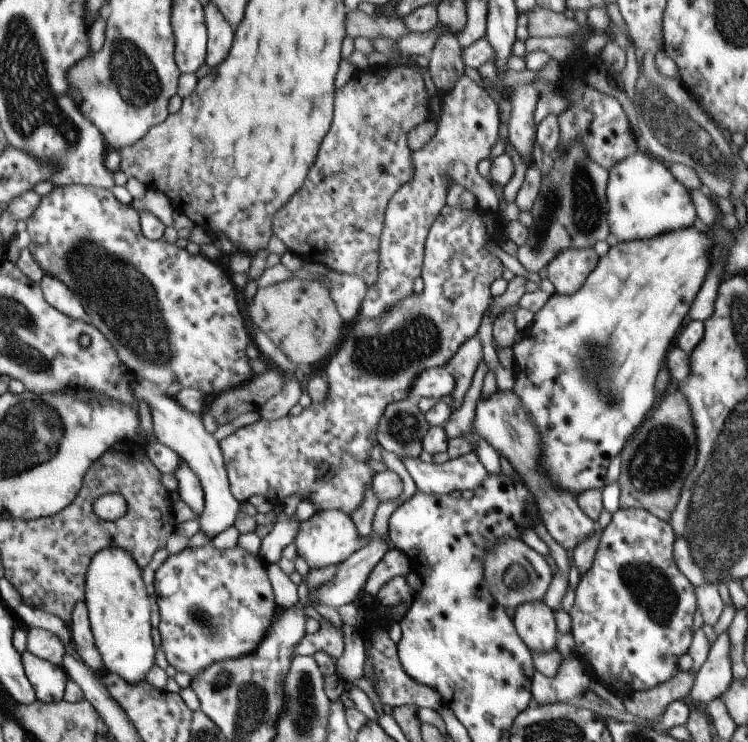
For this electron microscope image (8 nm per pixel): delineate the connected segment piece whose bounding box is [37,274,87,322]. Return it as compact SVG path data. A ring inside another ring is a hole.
M44 274L37 283L40 286L45 302L48 302L49 306L73 320L87 322L84 308L78 301L77 296L63 282Z

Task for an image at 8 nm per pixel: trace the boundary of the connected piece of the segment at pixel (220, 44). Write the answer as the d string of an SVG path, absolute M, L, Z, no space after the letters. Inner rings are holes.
M209 2L202 8L206 26L206 53L204 63L211 69L215 68L229 52L231 46L231 25L221 13Z

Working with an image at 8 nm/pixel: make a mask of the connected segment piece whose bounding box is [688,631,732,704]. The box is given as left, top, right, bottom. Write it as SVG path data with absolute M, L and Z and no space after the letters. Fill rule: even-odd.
M724 631L710 644L705 662L696 670L693 686L688 693L695 704L707 704L729 688L732 681L729 651L728 632Z

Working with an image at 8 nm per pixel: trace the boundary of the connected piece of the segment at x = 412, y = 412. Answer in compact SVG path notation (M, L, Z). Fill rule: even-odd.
M396 400L390 402L379 417L376 426L376 441L387 452L393 452L399 459L401 457L417 457L422 450L421 439L429 427L431 426L424 419L424 413L417 409L413 400Z

